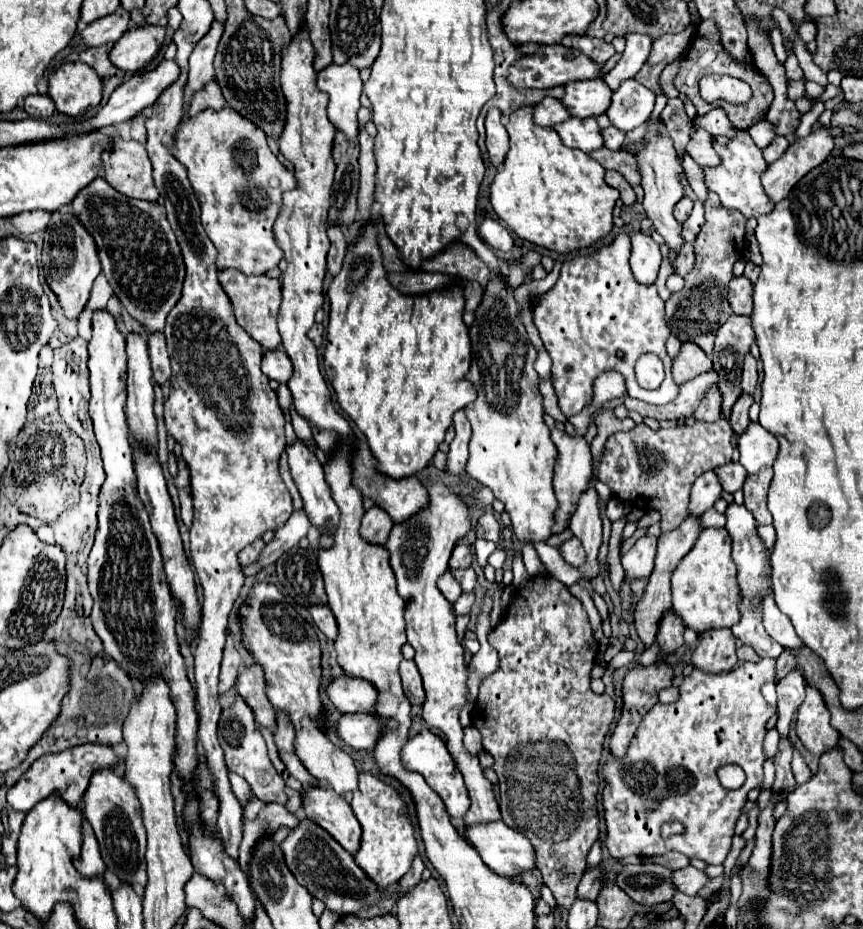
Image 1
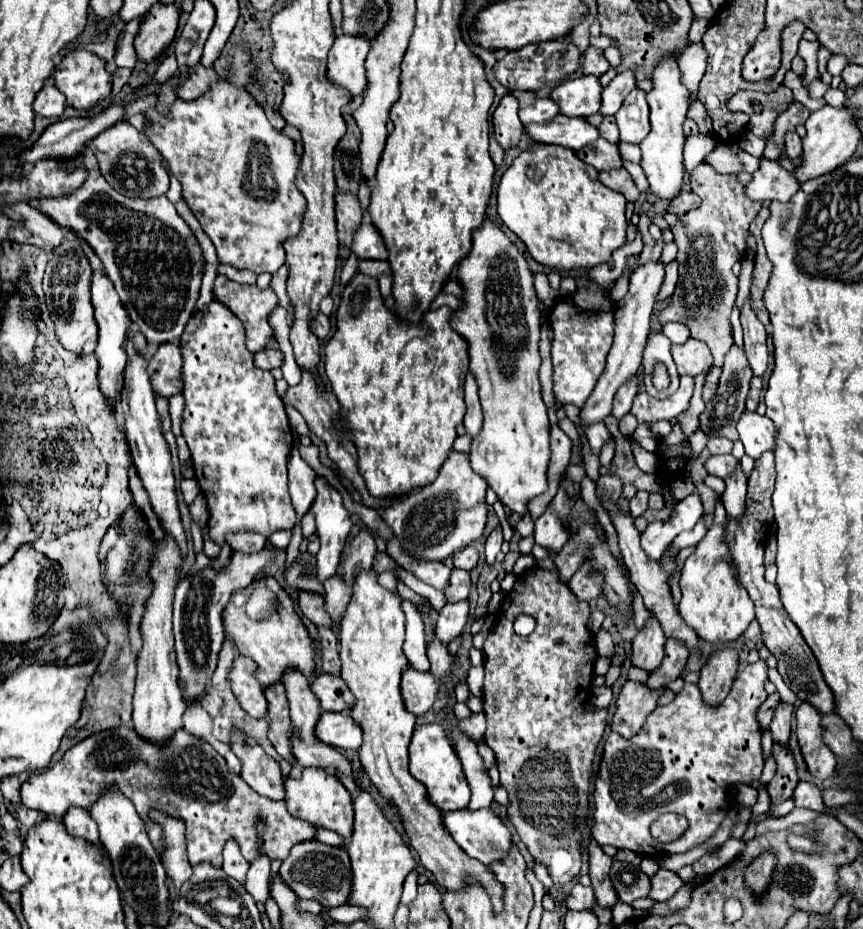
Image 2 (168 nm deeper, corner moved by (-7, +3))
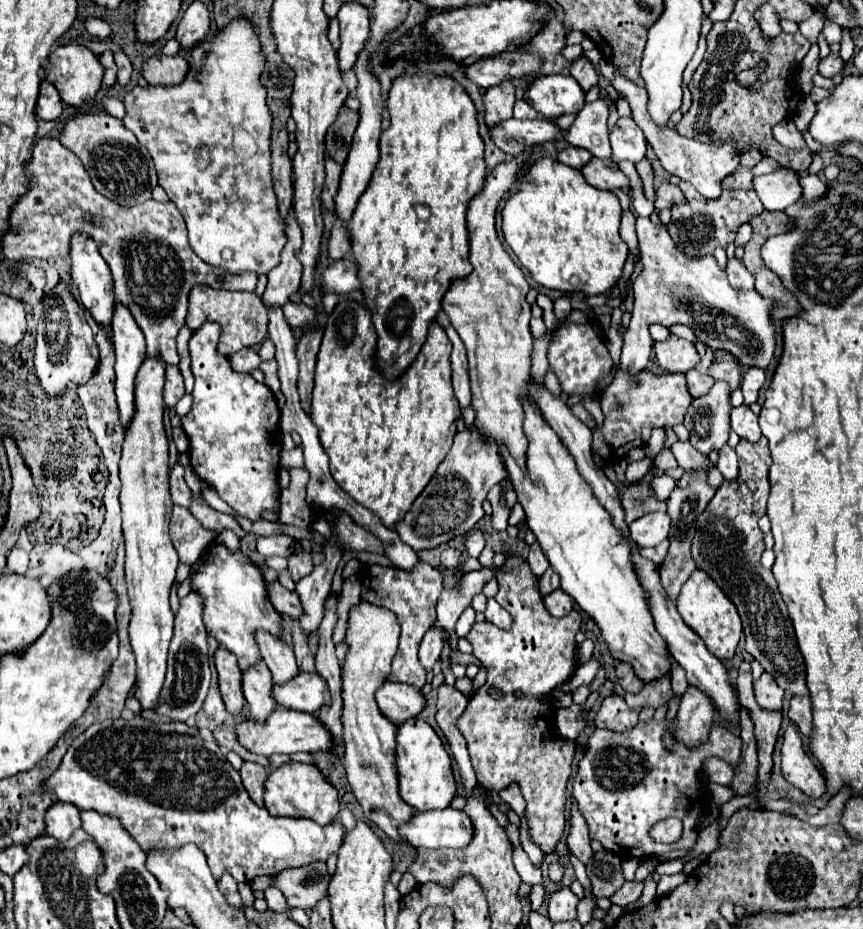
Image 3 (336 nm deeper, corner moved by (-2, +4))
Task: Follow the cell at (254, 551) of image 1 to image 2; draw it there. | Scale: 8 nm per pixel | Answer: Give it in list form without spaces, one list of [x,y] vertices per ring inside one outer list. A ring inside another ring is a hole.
[[[248,532],[230,534],[226,540],[228,540],[228,544],[234,548],[234,552],[244,552],[244,554],[258,552],[258,550],[262,550],[262,548],[266,546],[266,536],[248,534]]]

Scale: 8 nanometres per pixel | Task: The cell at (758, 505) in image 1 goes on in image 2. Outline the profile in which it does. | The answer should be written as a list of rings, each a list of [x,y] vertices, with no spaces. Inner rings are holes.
[[[766,452],[762,460],[756,460],[756,468],[752,470],[748,478],[748,496],[746,496],[746,516],[742,518],[740,524],[728,522],[726,528],[726,542],[732,552],[732,560],[738,568],[738,578],[740,584],[748,590],[754,606],[756,606],[756,618],[762,626],[762,640],[770,648],[770,652],[778,658],[778,672],[782,674],[784,682],[788,688],[798,696],[798,700],[810,702],[816,706],[822,714],[834,714],[836,704],[834,704],[834,694],[830,692],[828,684],[822,678],[820,666],[814,660],[812,650],[808,648],[806,640],[802,638],[800,630],[792,624],[788,618],[776,584],[766,582],[764,578],[764,538],[766,538],[766,528],[774,520],[774,510],[772,510],[772,492],[774,492],[774,480],[776,480],[776,464],[774,464],[774,454]]]

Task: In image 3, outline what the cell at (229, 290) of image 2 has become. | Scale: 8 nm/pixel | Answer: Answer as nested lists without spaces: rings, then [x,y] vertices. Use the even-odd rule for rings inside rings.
[[[195,285],[189,293],[189,313],[187,313],[187,327],[191,331],[197,331],[205,321],[215,321],[221,327],[221,337],[217,345],[219,355],[231,355],[245,347],[255,347],[263,343],[267,337],[267,309],[255,293],[245,291],[217,291],[205,285]]]

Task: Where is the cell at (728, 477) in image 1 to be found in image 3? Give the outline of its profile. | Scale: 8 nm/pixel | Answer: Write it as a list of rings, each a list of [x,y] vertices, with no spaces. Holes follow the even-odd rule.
[[[675,441],[671,449],[673,449],[673,455],[675,455],[679,467],[683,467],[683,469],[697,469],[697,467],[711,469],[711,461],[705,455],[701,455],[695,447],[691,447],[689,441]]]

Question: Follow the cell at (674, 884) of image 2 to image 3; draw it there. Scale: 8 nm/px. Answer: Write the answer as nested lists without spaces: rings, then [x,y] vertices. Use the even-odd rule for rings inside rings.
[[[627,881],[623,883],[623,887],[619,891],[615,891],[609,901],[613,905],[619,905],[619,907],[627,907],[629,903],[635,903],[639,897],[641,897],[641,891],[643,891],[643,883],[635,883],[635,881]]]

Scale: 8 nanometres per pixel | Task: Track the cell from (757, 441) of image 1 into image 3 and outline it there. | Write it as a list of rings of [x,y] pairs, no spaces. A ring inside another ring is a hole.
[[[741,405],[741,407],[731,409],[731,429],[739,437],[743,437],[743,439],[747,439],[751,443],[759,441],[759,437],[761,437],[759,417],[747,405]]]

